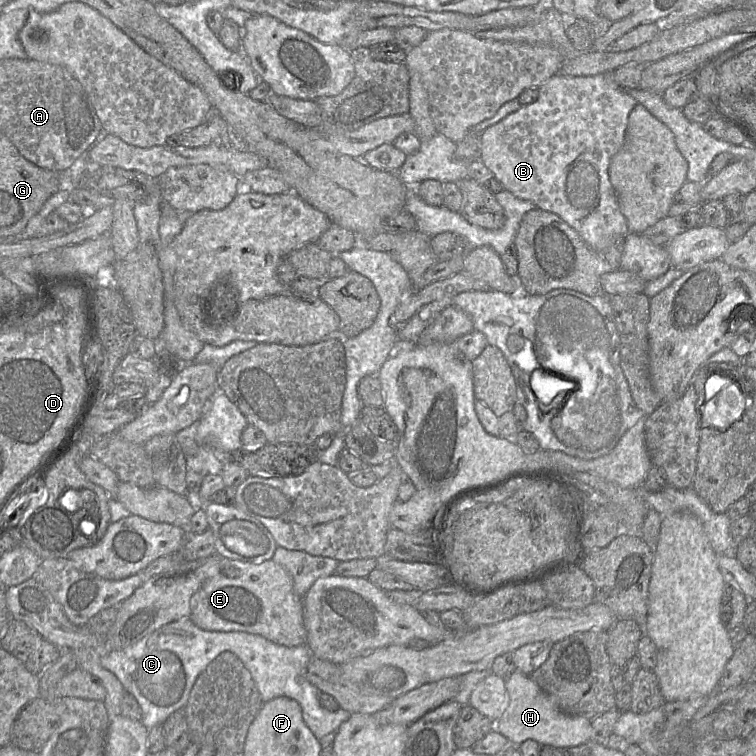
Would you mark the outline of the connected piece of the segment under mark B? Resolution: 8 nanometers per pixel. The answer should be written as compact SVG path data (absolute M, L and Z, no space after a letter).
M612 73L581 77L565 76L562 74L553 75L538 88L538 98L534 103L521 106L516 112L509 114L503 120L481 133L479 160L482 161L493 173L494 177L501 182L504 189L508 190L517 198L534 203L536 208L558 215L595 251L602 252L613 245L622 244L623 252L624 238L629 233L629 230L626 218L620 210L616 192L609 180L608 169L610 159L620 150L624 143L628 117L636 105L636 100L615 83L612 78Z

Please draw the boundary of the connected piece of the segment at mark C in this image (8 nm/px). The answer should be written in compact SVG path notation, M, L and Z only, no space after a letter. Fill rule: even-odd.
M190 617L171 622L120 651L103 651L100 663L132 694L141 708L141 722L148 729L162 726L175 711L185 708L197 677L221 653L231 652L249 671L263 703L287 697L299 703L306 726L322 747L332 745L335 732L351 713L342 708L330 711L321 706L319 690L305 678L312 654L306 645L286 647L245 632L210 632L198 628Z

